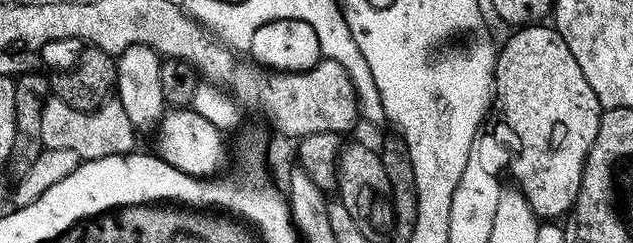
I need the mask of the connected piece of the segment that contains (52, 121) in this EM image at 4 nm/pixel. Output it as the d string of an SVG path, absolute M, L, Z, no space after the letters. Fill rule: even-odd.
M55 95L50 96L41 112L41 136L42 146L47 149L62 149L63 151L75 151L79 159L94 161L100 157L111 155L124 155L134 152L139 133L134 129L120 102L110 99L100 105L94 113L75 111L75 107L67 107L63 99Z

